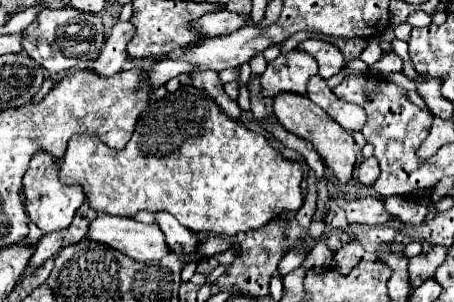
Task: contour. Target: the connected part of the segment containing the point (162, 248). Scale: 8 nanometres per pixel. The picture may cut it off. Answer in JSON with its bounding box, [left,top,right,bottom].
[88,215,168,261]

